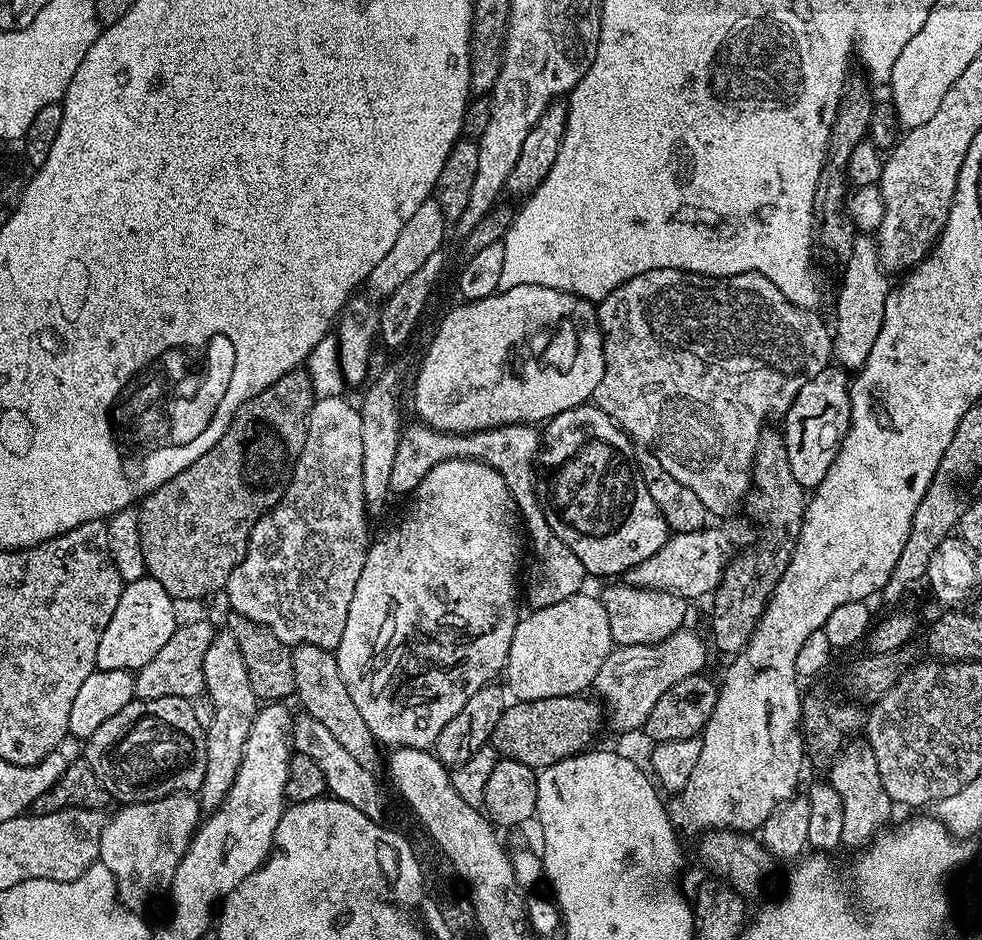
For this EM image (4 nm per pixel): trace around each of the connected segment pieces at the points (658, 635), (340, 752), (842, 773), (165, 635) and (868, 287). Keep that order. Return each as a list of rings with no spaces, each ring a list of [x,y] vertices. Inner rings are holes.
[[[608,582],[598,598],[602,602],[602,610],[606,610],[606,619],[610,622],[610,634],[613,645],[642,646],[657,644],[670,634],[679,632],[685,627],[688,616],[689,601],[684,597],[653,588],[639,588],[627,582]],[[621,583],[621,584],[620,584]]]
[[[300,714],[295,717],[290,739],[296,752],[306,754],[318,762],[318,770],[326,778],[328,792],[336,799],[354,806],[354,810],[362,810],[366,818],[380,822],[385,818],[384,811],[388,808],[388,800],[380,789],[377,777],[370,770],[363,769],[360,763],[354,762],[354,757],[326,730],[326,727],[307,714]]]
[[[856,738],[845,744],[831,764],[830,783],[842,798],[841,838],[845,845],[859,849],[867,845],[889,823],[888,815],[894,810],[894,803],[883,789],[874,750],[866,739]]]
[[[145,574],[138,578],[138,582],[125,584],[122,598],[118,598],[118,607],[114,609],[106,630],[102,630],[102,639],[98,642],[97,669],[135,673],[146,666],[146,662],[150,662],[150,658],[154,658],[154,654],[158,654],[158,650],[162,650],[162,646],[170,642],[170,634],[176,632],[176,608],[177,601],[166,594],[162,582],[150,575]]]
[[[857,235],[850,262],[844,264],[842,275],[844,285],[836,296],[837,320],[832,332],[832,354],[839,367],[859,370],[864,367],[866,358],[870,358],[870,350],[874,350],[874,338],[878,338],[878,330],[882,330],[886,298],[890,291],[889,273],[880,264],[876,242],[871,235]]]

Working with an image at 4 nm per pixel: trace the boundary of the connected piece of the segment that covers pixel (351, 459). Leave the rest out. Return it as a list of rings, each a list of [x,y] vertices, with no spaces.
[[[324,396],[321,400],[319,397],[313,403],[308,415],[306,446],[302,446],[302,454],[292,472],[292,480],[288,483],[288,489],[284,491],[282,499],[275,506],[269,508],[266,515],[254,526],[248,539],[246,554],[240,565],[230,574],[226,589],[229,609],[266,626],[283,644],[289,646],[309,644],[335,650],[342,642],[342,630],[346,630],[346,614],[350,614],[350,601],[354,598],[354,586],[358,586],[358,578],[362,578],[362,566],[366,566],[366,554],[370,543],[367,514],[369,515],[366,511],[364,491],[362,490],[362,418],[360,417],[360,409],[355,403],[351,404],[350,401],[343,400],[340,396]]]

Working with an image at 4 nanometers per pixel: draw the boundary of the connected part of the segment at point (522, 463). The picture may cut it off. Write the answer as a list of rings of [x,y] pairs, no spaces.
[[[413,422],[400,434],[398,450],[394,454],[394,466],[390,470],[389,489],[393,493],[415,493],[416,487],[426,478],[426,474],[438,462],[447,460],[480,460],[488,464],[506,482],[512,500],[516,503],[523,527],[526,529],[526,540],[532,543],[532,561],[528,564],[528,577],[522,580],[522,596],[528,599],[528,608],[535,610],[554,606],[566,598],[577,595],[586,581],[582,562],[574,558],[574,550],[550,530],[544,510],[540,506],[538,491],[538,457],[542,447],[542,436],[531,424],[504,424],[501,428],[487,428],[481,432],[439,432],[428,424]]]

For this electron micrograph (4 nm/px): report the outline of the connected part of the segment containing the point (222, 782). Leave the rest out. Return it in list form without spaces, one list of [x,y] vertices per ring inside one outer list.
[[[226,630],[213,635],[204,655],[204,686],[206,694],[214,702],[214,722],[210,722],[206,729],[206,778],[198,789],[198,799],[201,809],[210,813],[224,801],[238,774],[238,766],[242,766],[242,750],[258,711],[258,701],[250,686],[250,674],[246,674],[246,662],[242,662],[242,650],[238,650],[238,642],[234,642]]]

